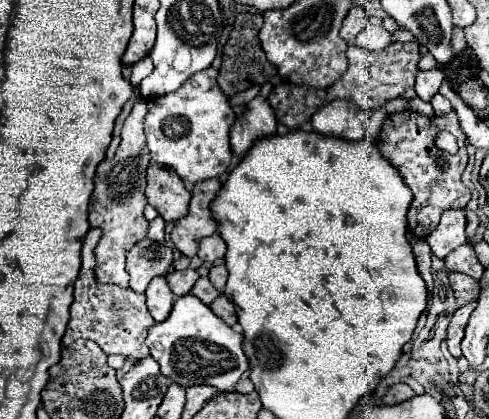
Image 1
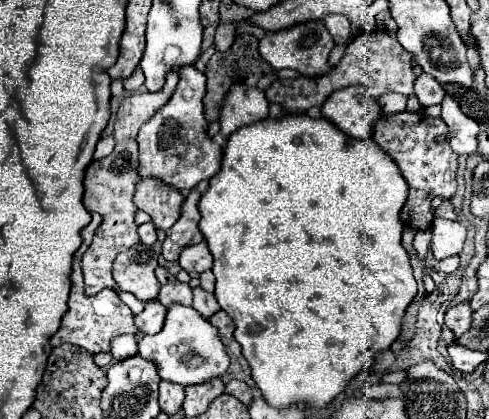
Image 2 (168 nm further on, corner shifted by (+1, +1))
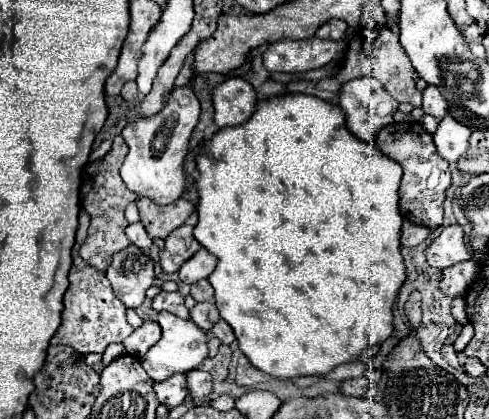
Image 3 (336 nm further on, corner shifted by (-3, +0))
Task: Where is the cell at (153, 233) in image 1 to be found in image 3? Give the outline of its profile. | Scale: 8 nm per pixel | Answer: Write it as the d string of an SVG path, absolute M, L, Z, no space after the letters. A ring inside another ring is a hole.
M132 223L124 231L126 231L126 237L130 239L132 245L136 245L140 249L150 249L152 247L152 239L146 235L146 231L142 229L140 223Z

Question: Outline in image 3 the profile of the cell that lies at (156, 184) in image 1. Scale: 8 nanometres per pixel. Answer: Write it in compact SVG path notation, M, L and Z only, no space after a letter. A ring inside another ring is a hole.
M144 197L136 201L138 213L140 213L140 223L144 225L146 233L156 239L166 239L176 227L180 227L192 213L194 213L194 203L180 197L178 201L170 205L154 205L152 201L146 201Z

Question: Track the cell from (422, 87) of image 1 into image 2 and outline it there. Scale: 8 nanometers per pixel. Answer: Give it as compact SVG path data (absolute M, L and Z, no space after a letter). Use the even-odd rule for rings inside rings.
M420 74L414 82L414 94L418 96L422 106L432 106L432 104L440 104L442 98L446 96L442 84L438 80L434 80L430 74Z

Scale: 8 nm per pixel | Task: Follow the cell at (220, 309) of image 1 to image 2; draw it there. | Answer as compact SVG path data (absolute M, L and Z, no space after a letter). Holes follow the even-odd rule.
M218 310L218 312L212 314L208 320L220 330L220 336L232 338L232 334L234 334L234 324L232 324L232 318L230 318L224 310Z

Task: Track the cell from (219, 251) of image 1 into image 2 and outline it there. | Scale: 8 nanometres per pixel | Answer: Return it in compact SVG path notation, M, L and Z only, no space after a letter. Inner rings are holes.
M206 242L188 246L188 248L182 250L178 264L188 272L198 272L200 274L200 272L212 268L212 252L210 252Z

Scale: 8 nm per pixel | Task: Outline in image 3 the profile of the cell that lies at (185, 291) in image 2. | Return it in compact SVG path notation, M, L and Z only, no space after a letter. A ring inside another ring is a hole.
M174 291L174 293L158 293L156 297L154 297L154 303L152 303L152 307L156 309L156 311L168 311L168 313L172 313L172 315L176 315L176 317L180 317L180 319L188 319L188 309L186 309L186 305L184 305L184 297L178 293L178 291Z

